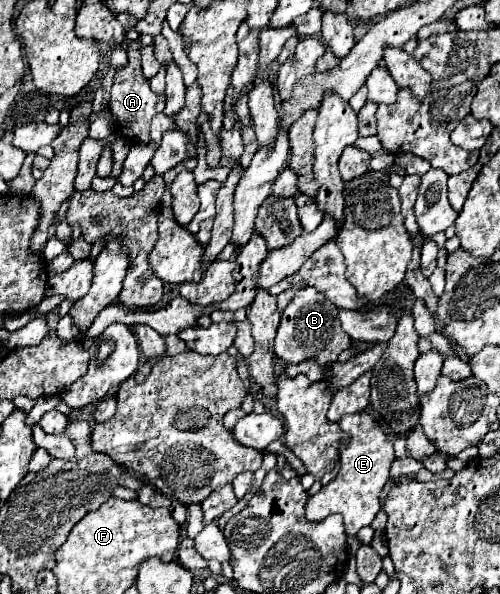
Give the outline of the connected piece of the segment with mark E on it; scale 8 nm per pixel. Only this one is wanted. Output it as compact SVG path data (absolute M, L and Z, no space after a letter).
M356 413L356 415L344 415L344 419L338 421L344 435L350 437L348 443L340 445L340 469L338 475L322 487L316 495L312 495L306 503L306 519L308 521L322 521L324 517L332 513L340 513L344 517L346 535L356 535L362 527L370 525L376 517L380 503L378 495L384 487L384 483L390 477L390 465L394 461L394 449L388 441L384 429L368 415L368 413Z

